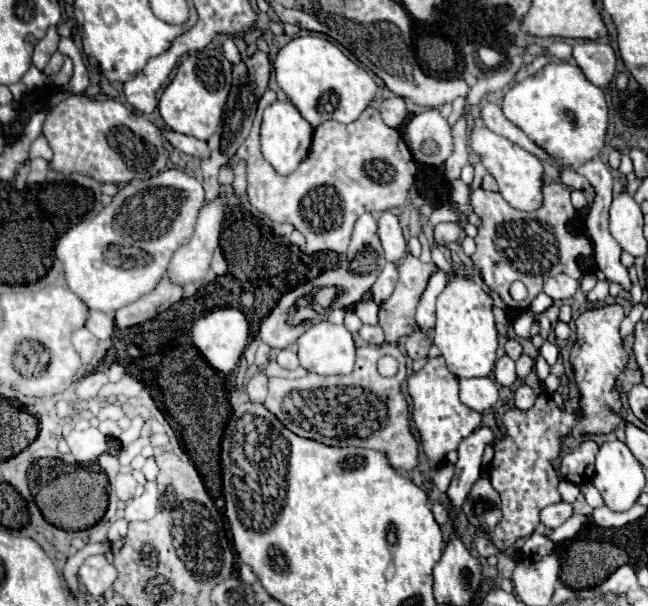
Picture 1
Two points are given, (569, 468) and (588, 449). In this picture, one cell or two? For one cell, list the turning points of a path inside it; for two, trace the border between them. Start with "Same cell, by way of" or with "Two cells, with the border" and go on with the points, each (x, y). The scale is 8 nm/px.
Same cell, by way of (580, 461)

